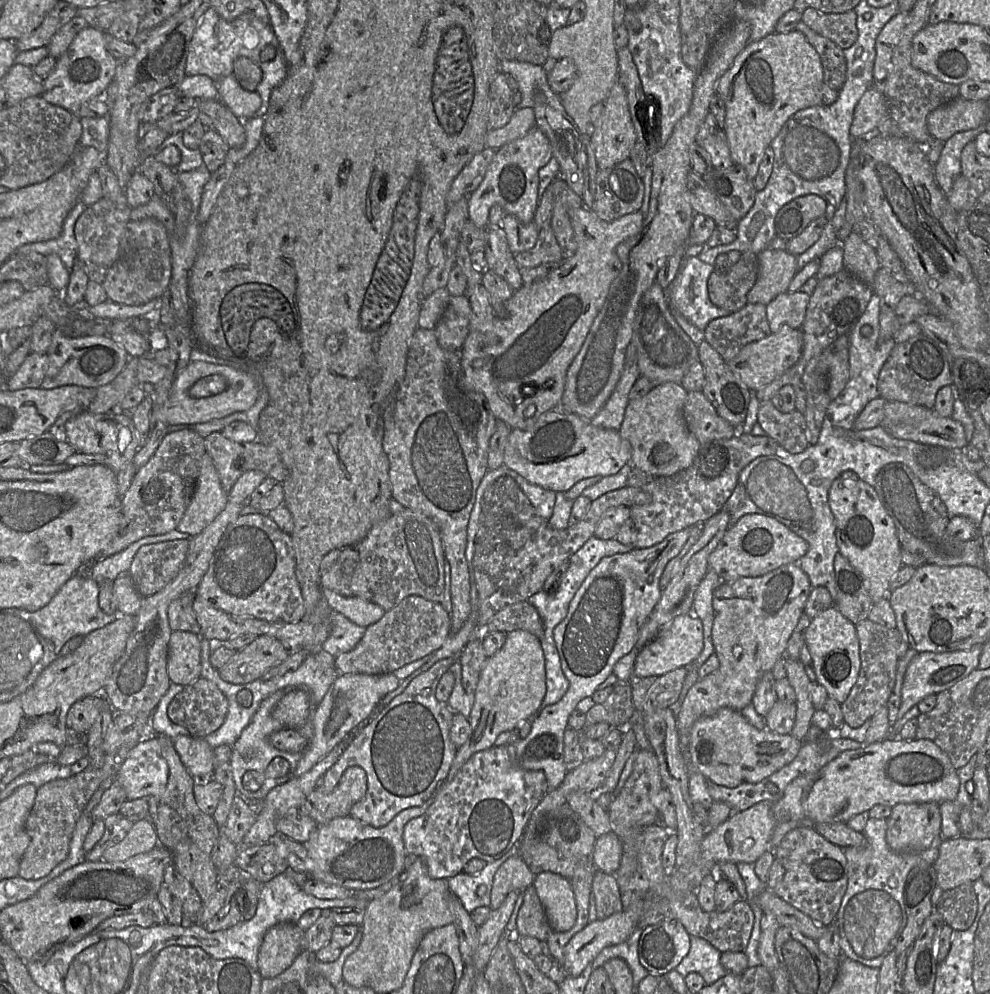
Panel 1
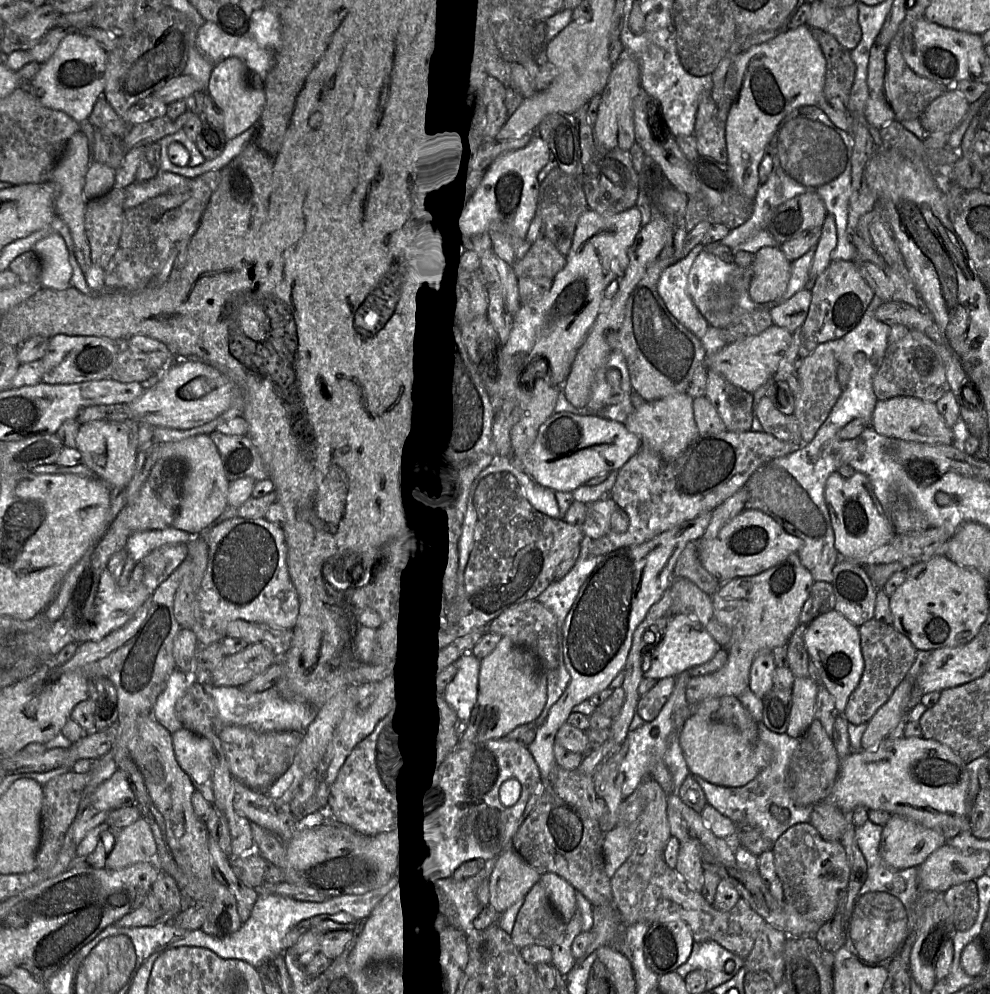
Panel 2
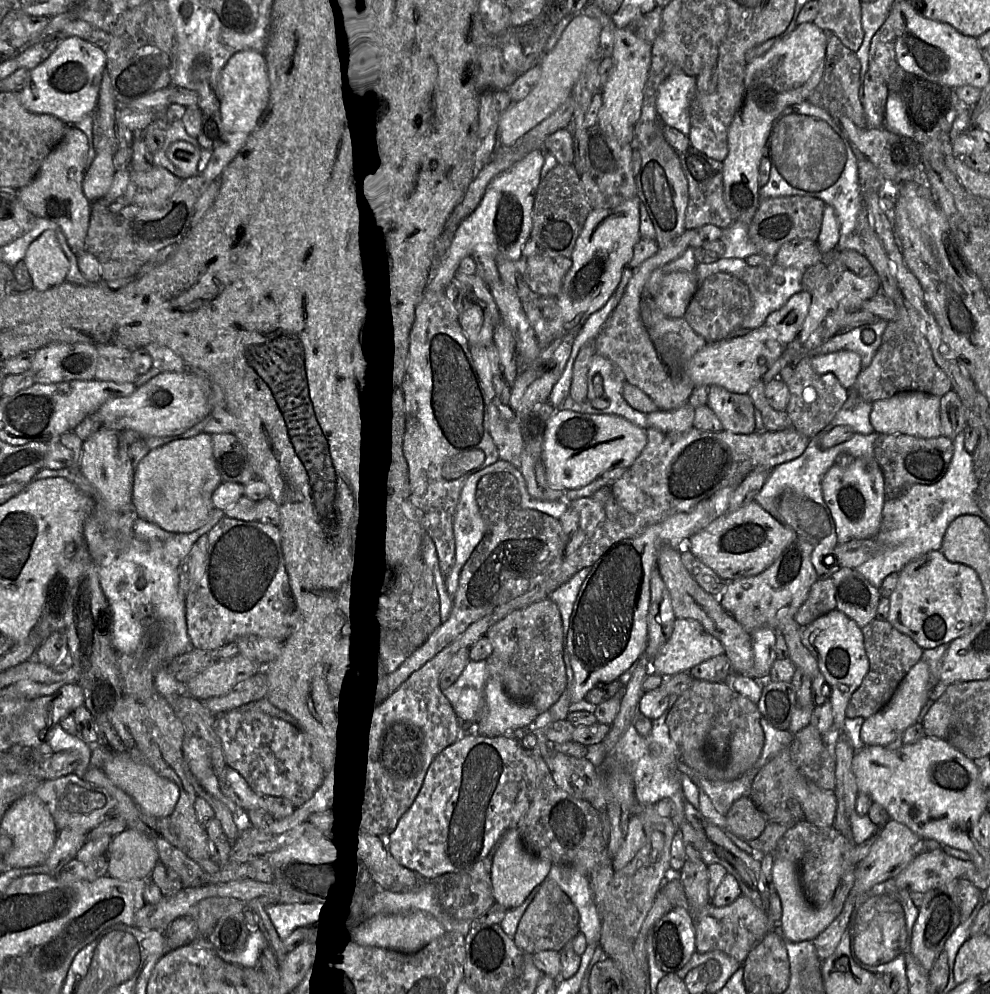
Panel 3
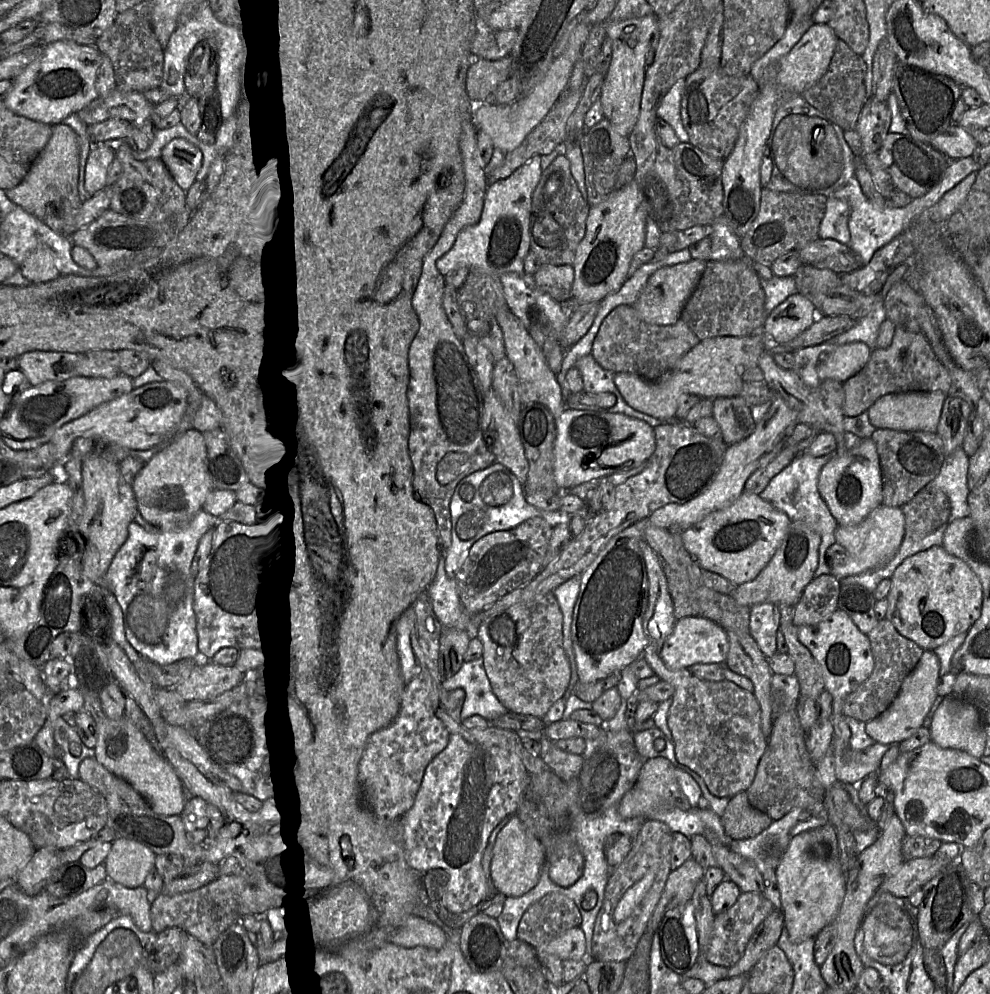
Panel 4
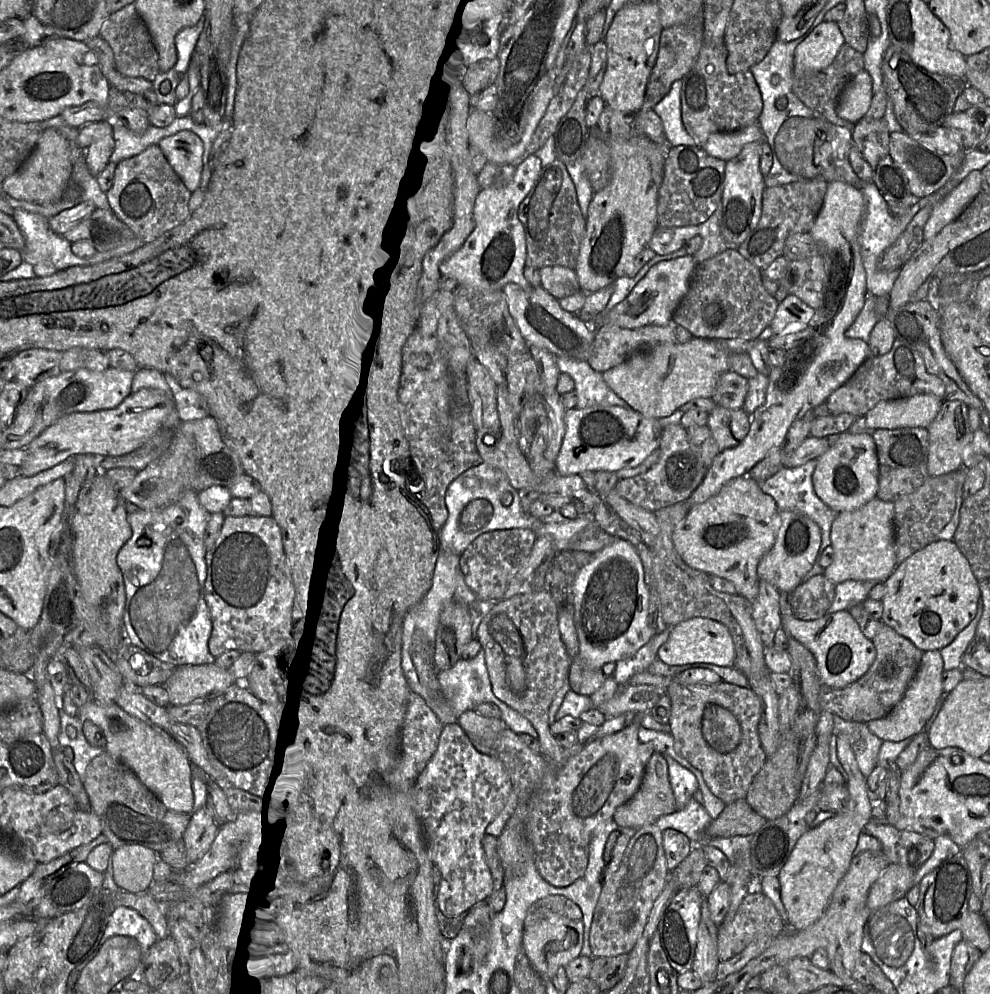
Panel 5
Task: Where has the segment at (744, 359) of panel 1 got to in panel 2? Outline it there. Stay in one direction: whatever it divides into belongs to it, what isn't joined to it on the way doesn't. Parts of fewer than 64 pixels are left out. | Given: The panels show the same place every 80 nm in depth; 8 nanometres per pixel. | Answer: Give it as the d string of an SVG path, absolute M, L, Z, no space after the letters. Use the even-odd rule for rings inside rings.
M772 325L763 332L731 343L706 357L707 369L712 369L732 384L753 394L773 376L791 343L793 334L783 327Z

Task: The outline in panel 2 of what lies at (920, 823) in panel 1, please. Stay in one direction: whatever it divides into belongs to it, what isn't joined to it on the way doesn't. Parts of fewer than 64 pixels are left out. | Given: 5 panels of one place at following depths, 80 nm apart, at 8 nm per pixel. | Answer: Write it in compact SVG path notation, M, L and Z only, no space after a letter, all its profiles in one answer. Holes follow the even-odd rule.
M891 815L882 829L879 852L887 865L903 870L919 867L945 841L941 831Z

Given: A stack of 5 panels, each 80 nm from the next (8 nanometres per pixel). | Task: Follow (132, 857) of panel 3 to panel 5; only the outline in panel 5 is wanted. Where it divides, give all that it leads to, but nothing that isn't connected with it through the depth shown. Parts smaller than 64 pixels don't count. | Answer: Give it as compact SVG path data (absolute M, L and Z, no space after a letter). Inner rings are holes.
M139 844L114 848L109 860L114 882L127 892L146 892L153 882L153 867L157 858L158 853Z

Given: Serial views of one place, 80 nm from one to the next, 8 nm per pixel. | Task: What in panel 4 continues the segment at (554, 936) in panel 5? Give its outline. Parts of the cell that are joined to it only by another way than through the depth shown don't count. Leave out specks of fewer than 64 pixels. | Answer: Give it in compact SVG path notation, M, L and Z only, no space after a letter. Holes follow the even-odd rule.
M581 927L571 928L547 944L535 949L538 960L554 956L562 962L565 960L581 960L585 954L585 935Z

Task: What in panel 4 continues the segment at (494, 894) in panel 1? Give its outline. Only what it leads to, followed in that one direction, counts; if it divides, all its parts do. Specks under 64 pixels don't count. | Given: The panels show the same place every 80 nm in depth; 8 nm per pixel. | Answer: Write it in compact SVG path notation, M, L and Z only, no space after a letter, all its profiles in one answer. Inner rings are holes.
M518 815L512 816L498 833L493 847L490 874L495 892L506 897L520 897L526 894L538 883L545 863L545 849L540 840L526 829Z

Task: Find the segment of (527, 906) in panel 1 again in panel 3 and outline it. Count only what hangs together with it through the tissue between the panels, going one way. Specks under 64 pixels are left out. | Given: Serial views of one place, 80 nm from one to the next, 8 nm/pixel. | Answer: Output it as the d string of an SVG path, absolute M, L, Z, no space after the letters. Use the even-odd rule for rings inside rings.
M544 880L523 913L513 941L526 953L540 951L560 951L579 933L579 912L571 899L560 889L555 881Z

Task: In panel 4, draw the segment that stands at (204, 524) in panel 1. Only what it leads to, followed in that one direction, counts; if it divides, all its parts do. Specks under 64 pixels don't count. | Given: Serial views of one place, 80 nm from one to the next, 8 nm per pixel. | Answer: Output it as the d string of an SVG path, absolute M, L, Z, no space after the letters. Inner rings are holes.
M188 429L148 460L132 481L137 511L160 530L169 531L187 524L200 510L213 490L207 468L207 449L202 433Z

